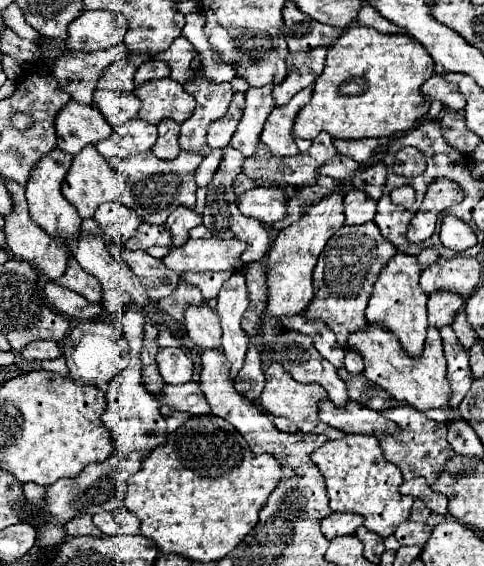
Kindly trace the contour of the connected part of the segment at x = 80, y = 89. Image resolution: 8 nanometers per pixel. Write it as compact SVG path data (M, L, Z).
M119 43L111 49L95 51L95 53L79 53L69 51L63 53L53 67L55 79L59 79L59 85L79 103L91 103L93 91L97 89L97 81L103 75L103 71L119 57L123 57L125 43Z

